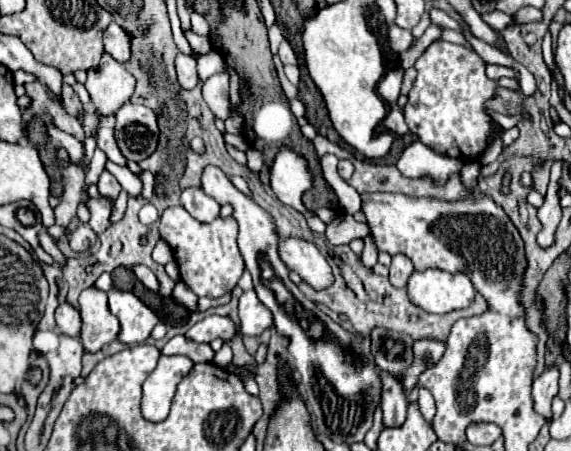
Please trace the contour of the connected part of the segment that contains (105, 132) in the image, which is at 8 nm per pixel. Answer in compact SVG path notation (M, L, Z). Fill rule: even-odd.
M99 126L99 136L97 136L97 146L107 154L107 158L119 166L127 166L125 156L121 154L115 138L113 138L113 128L111 126Z

